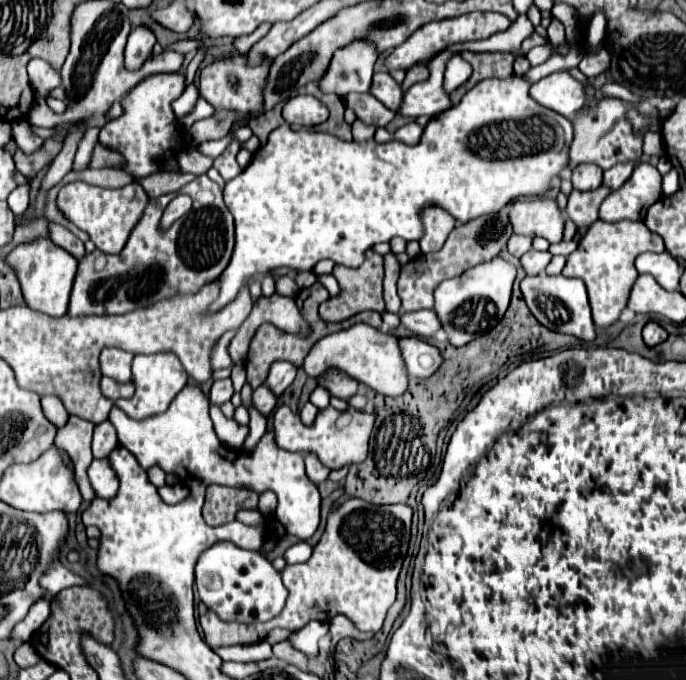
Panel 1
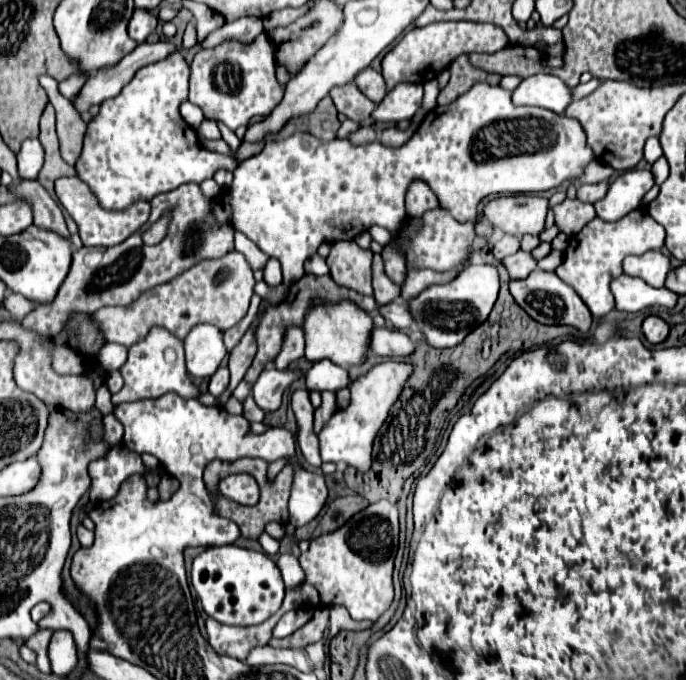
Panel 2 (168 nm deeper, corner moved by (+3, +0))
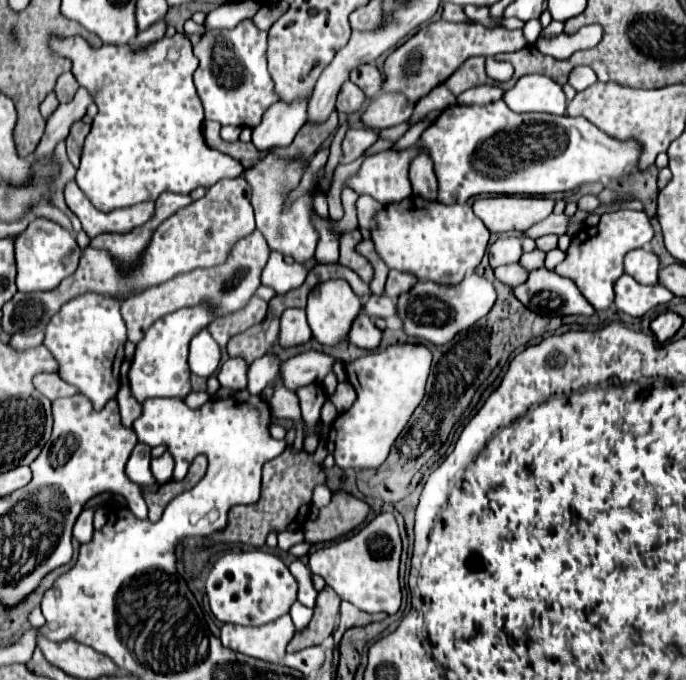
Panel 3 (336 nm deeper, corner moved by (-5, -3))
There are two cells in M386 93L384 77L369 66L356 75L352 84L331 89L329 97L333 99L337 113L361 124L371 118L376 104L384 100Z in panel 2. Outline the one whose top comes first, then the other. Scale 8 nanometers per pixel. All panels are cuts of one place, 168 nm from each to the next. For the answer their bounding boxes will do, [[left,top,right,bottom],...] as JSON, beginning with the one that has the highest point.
[[353,66,387,104],[329,82,376,124]]

